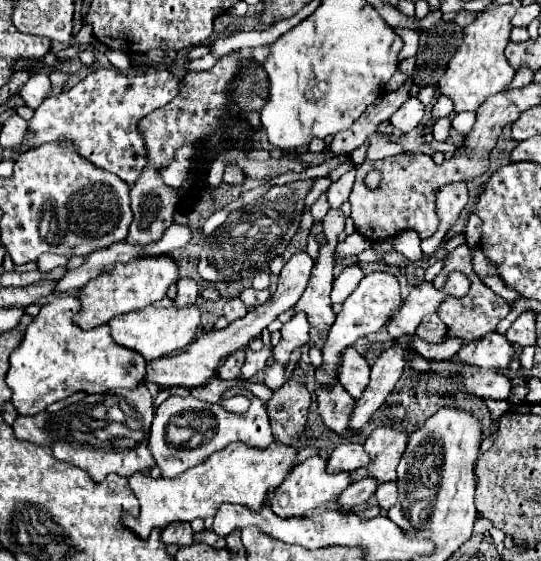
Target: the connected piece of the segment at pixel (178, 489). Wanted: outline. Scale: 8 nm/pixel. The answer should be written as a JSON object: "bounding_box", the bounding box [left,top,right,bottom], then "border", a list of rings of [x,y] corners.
{"bounding_box":[122,434,310,540],"border":[[[300,434],[296,446],[284,446],[276,440],[266,450],[256,450],[246,444],[230,444],[226,450],[214,452],[202,464],[182,472],[176,478],[152,478],[148,474],[134,474],[130,488],[140,503],[140,514],[130,516],[123,512],[122,526],[132,530],[136,536],[146,540],[152,530],[164,530],[174,522],[192,522],[196,518],[212,518],[218,504],[242,504],[248,508],[262,508],[270,488],[278,488],[288,472],[296,452],[306,446],[310,436]]]}

